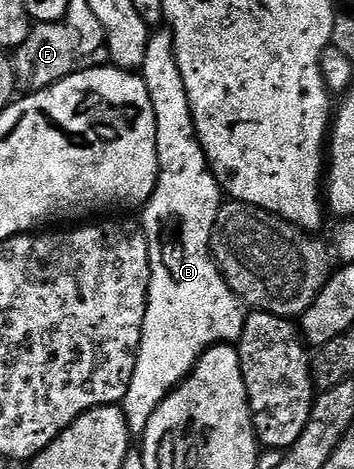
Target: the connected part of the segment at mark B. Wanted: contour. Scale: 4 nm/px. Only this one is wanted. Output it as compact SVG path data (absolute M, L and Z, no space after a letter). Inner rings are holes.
M158 27L151 32L140 75L148 87L152 111L156 115L158 182L156 191L140 213L140 224L150 248L150 298L146 304L142 342L138 348L134 374L126 388L126 398L120 402L126 421L130 424L131 434L134 435L146 432L148 419L152 419L156 407L160 407L162 400L188 376L196 362L210 350L210 346L238 342L247 315L247 310L228 287L210 253L210 236L216 215L224 204L224 190L215 179L202 144L198 142L198 132L188 103L188 91L184 87L184 75L180 75L174 54L174 33L169 27Z

